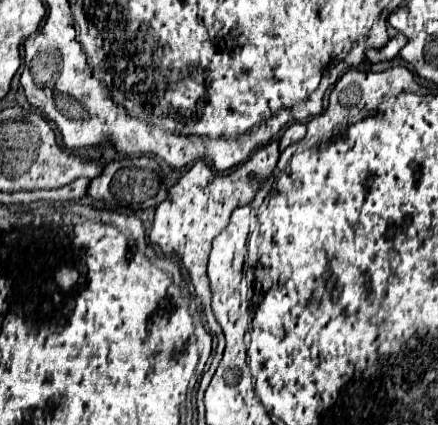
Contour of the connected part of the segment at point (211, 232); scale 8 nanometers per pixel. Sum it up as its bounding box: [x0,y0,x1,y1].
[150,140,280,330]

